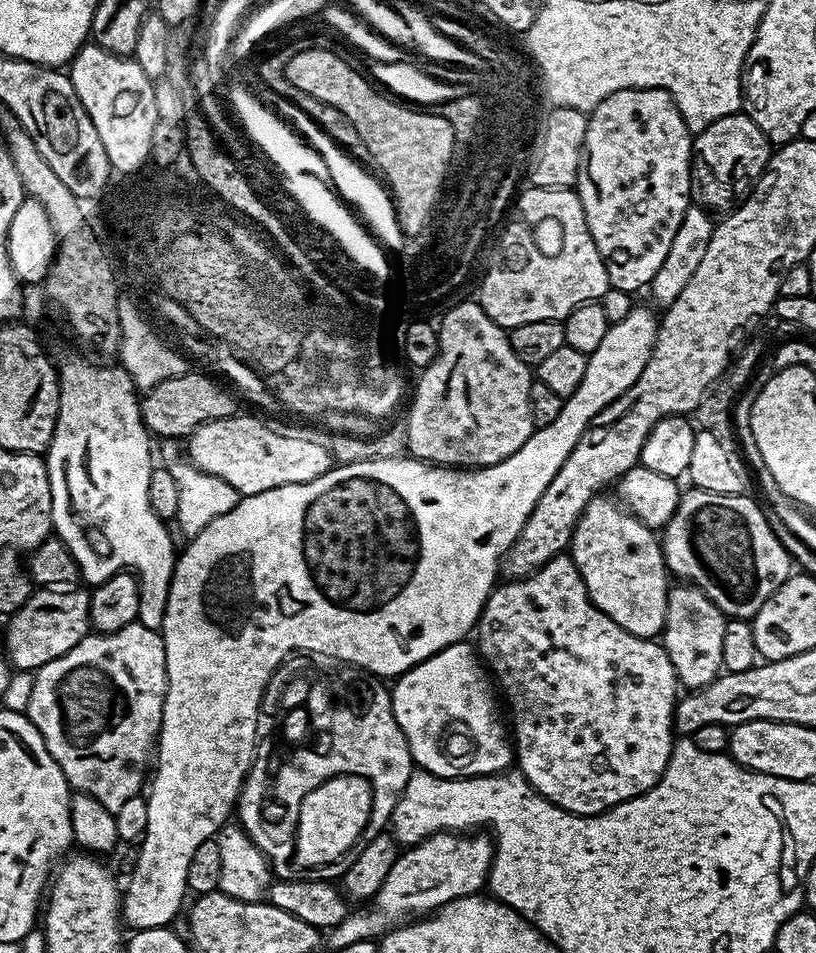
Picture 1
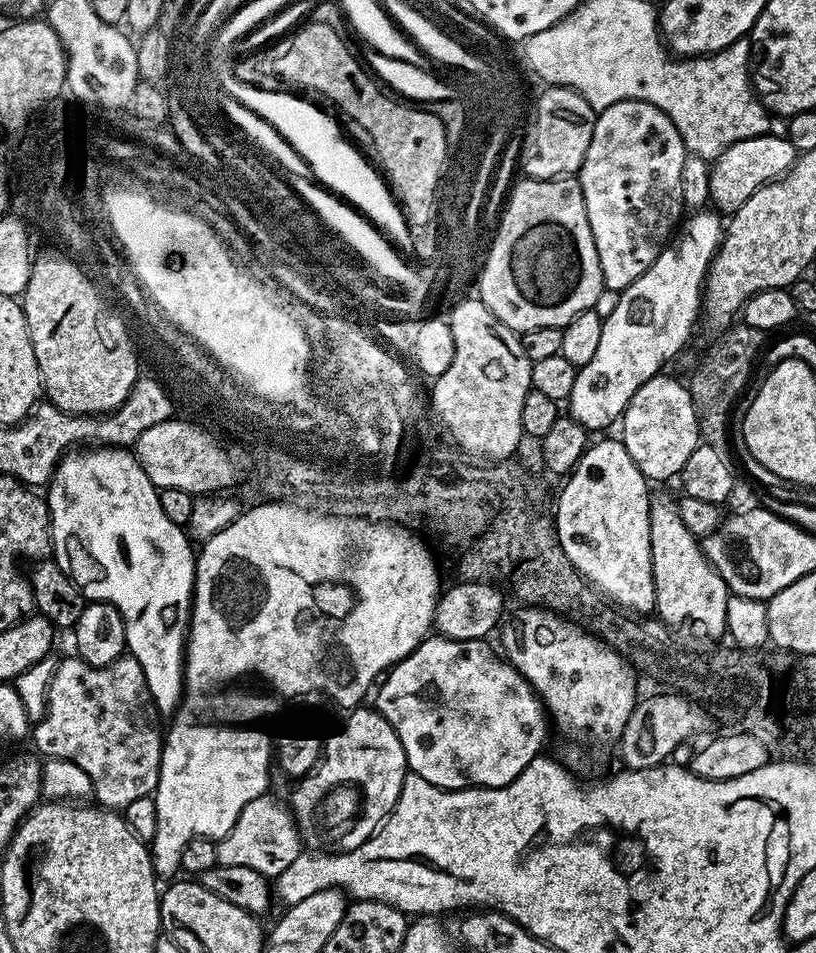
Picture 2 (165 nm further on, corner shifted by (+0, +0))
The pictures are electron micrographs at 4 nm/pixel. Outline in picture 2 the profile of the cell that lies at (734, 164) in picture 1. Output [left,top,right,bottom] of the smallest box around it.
[710,135,798,213]

